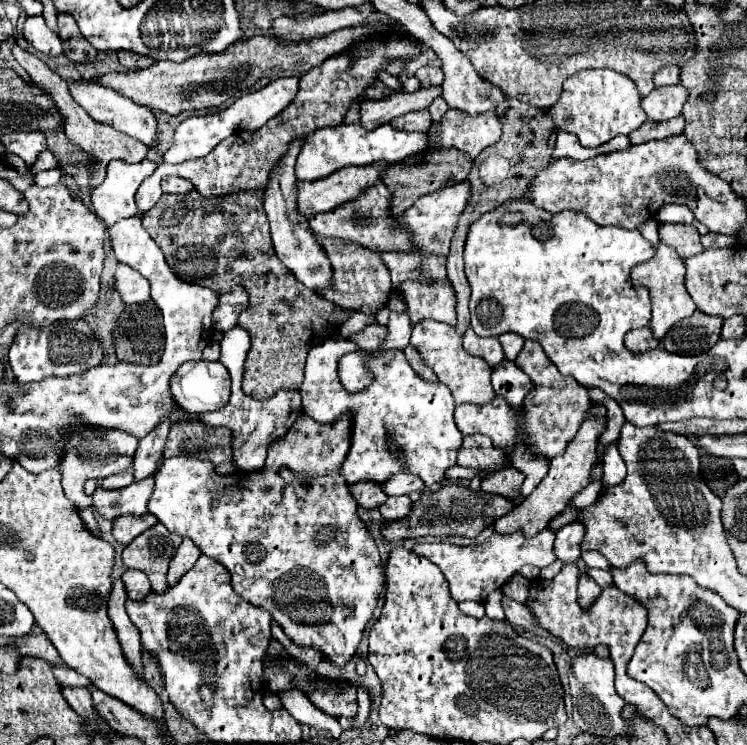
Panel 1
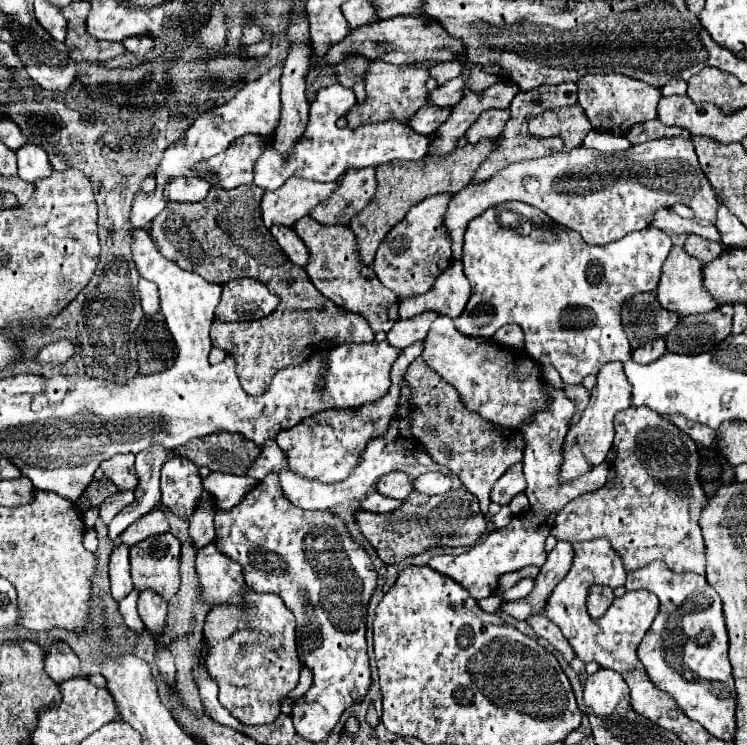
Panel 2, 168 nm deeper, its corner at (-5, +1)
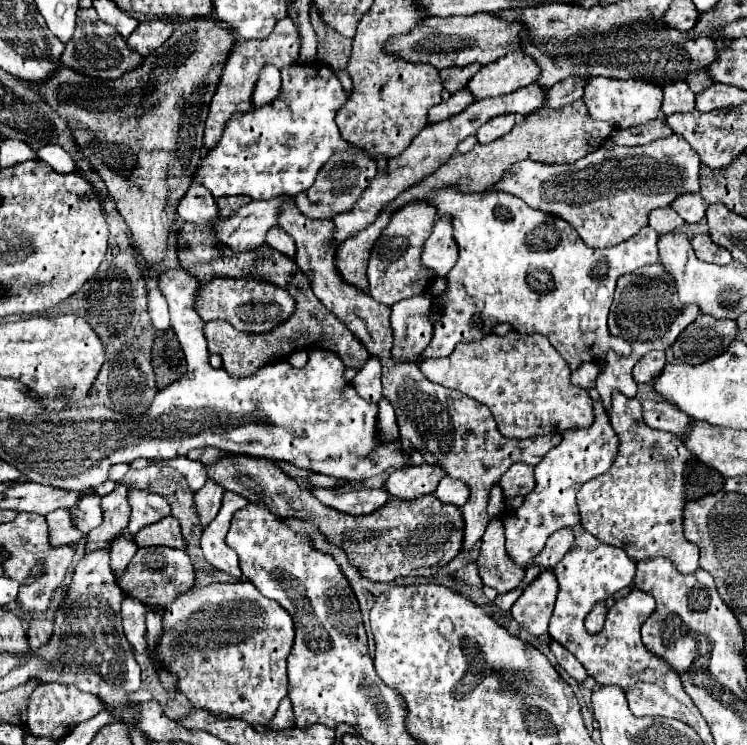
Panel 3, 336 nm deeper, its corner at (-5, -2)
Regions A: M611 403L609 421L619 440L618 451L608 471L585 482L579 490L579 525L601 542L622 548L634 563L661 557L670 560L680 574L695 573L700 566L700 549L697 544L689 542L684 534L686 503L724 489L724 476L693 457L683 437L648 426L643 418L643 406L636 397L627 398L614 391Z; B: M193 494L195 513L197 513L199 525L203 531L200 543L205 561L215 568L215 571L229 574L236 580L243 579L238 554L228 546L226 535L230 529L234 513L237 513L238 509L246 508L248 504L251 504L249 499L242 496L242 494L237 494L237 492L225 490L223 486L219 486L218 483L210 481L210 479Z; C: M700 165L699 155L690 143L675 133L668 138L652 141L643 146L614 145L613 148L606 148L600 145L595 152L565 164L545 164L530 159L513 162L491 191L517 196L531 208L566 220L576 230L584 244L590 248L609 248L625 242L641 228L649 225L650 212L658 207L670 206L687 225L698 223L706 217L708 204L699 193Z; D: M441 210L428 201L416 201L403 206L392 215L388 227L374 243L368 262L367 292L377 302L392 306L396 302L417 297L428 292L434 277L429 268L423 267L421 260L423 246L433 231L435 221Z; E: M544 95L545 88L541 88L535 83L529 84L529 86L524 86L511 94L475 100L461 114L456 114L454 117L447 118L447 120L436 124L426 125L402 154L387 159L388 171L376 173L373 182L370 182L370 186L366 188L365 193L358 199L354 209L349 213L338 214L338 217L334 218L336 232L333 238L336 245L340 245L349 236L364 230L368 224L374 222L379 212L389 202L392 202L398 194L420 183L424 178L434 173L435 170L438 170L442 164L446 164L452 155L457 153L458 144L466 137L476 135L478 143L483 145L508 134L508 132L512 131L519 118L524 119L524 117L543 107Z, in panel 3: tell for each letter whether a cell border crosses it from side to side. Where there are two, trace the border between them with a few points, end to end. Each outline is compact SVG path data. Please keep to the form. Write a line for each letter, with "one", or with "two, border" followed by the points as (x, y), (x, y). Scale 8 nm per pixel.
A: two, border (691, 455), (687, 459), (684, 469), (684, 487), (687, 500)
B: two, border (225, 490), (221, 497), (219, 510), (203, 531)
C: two, border (699, 193), (683, 194), (678, 196), (669, 205)
D: one
E: two, border (518, 118), (512, 112), (502, 113), (486, 121), (475, 134)

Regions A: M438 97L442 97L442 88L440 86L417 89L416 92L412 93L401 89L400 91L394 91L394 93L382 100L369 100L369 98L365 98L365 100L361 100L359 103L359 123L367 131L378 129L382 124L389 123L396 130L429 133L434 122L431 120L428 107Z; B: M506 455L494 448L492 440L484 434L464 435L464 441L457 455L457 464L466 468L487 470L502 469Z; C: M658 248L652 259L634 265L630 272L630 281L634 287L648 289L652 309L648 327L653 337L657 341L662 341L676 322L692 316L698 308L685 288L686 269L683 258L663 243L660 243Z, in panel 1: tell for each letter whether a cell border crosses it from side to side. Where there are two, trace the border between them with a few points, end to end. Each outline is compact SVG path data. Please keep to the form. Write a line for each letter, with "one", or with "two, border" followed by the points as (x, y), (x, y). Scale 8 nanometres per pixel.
A: two, border (427, 109), (421, 108), (419, 110), (406, 111), (387, 122)
B: one
C: one

